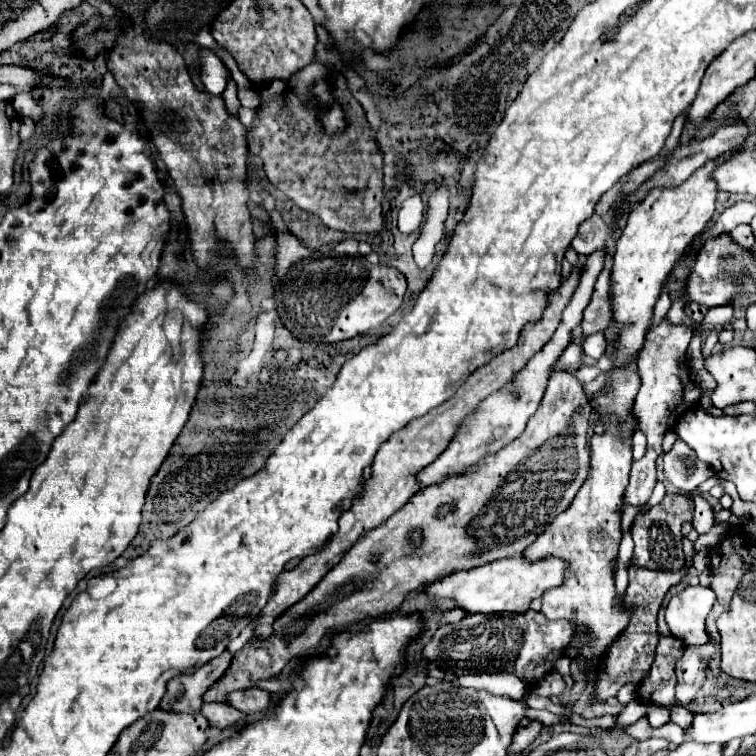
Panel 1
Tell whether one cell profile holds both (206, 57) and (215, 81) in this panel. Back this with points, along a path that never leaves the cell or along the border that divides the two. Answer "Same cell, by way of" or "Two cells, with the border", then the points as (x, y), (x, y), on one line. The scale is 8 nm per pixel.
Same cell, by way of (211, 69)

